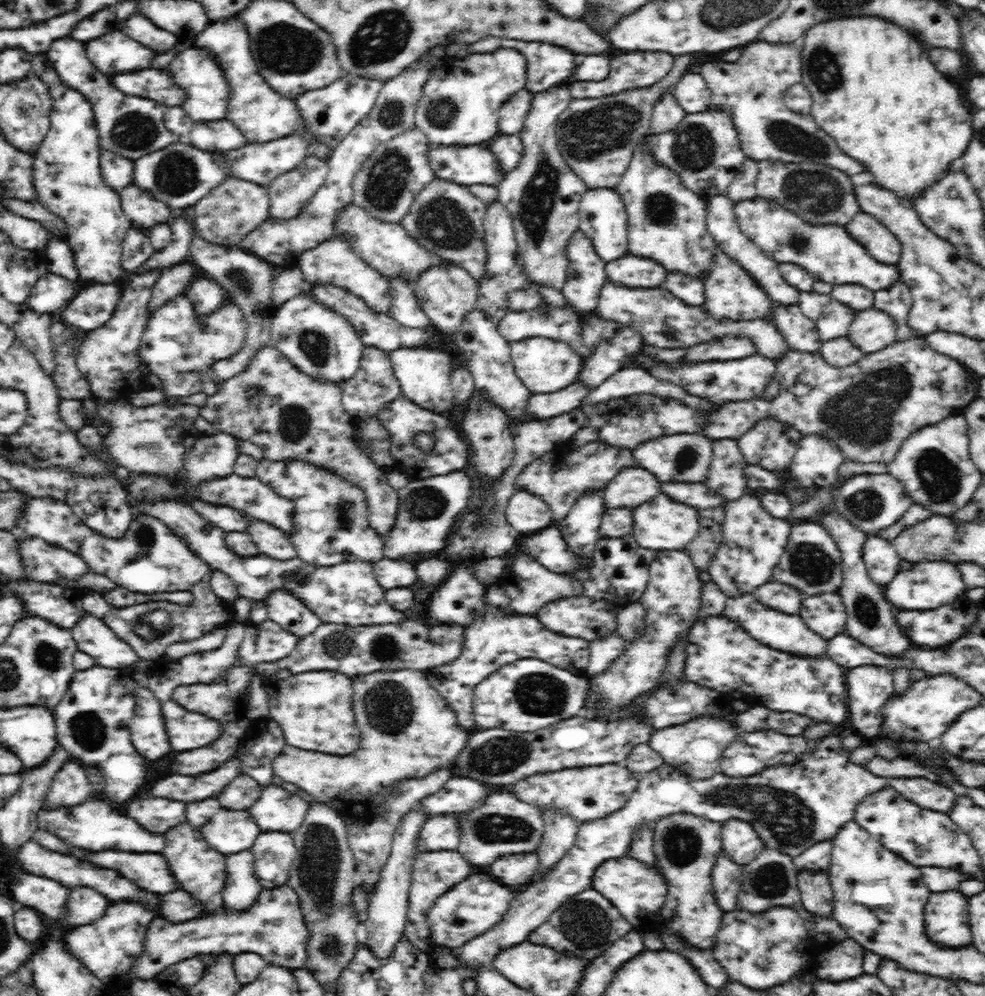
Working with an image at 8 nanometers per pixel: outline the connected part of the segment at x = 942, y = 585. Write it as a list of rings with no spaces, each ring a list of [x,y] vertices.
[[[922,562],[912,570],[898,572],[896,578],[886,585],[886,598],[898,610],[934,610],[944,604],[952,604],[967,592],[956,564],[948,562]]]

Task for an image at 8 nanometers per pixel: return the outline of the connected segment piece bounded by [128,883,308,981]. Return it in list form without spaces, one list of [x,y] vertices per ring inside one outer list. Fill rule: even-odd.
[[[286,883],[279,887],[262,889],[256,902],[243,911],[232,911],[222,906],[208,917],[196,918],[181,923],[171,923],[155,917],[148,924],[144,950],[132,962],[128,980],[152,980],[171,964],[196,955],[236,955],[252,952],[264,957],[268,963],[296,969],[304,966],[307,958],[308,927],[300,913],[298,895]]]

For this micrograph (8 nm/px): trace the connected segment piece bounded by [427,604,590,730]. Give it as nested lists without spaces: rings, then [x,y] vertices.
[[[487,604],[486,607],[488,607],[488,610],[476,614],[474,620],[464,626],[464,650],[460,658],[450,662],[448,665],[434,667],[432,670],[427,671],[428,677],[430,677],[430,681],[432,681],[435,690],[443,696],[447,704],[453,709],[453,712],[455,712],[457,722],[459,722],[461,728],[470,730],[476,730],[473,712],[473,690],[479,682],[488,678],[488,676],[495,673],[496,670],[505,665],[512,665],[514,662],[523,659],[537,659],[548,662],[558,668],[569,670],[575,674],[584,674],[588,667],[590,657],[589,642],[586,639],[560,636],[560,633],[556,634],[553,630],[548,630],[545,626],[542,626],[540,620],[538,620],[538,617],[535,615],[518,615],[514,613],[514,611],[507,612],[507,610],[496,608],[490,604]]]

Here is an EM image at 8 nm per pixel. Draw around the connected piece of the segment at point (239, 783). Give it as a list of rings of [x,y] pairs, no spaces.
[[[240,776],[234,778],[224,792],[218,796],[222,808],[232,808],[232,810],[246,810],[251,808],[258,800],[260,792],[264,786],[250,778],[250,776]]]

